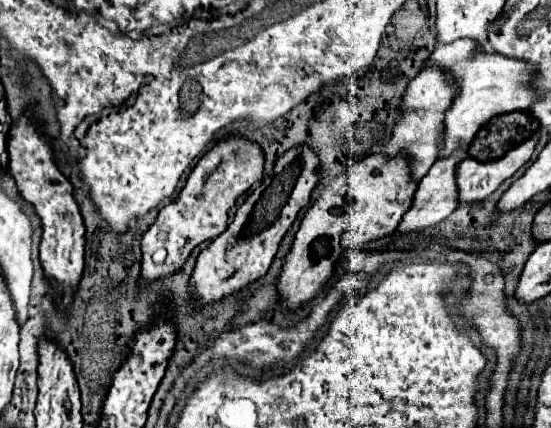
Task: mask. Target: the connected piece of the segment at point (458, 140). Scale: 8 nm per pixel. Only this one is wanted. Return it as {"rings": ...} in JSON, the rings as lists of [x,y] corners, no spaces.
{"rings":[[[455,41],[453,45],[437,47],[429,59],[425,59],[425,67],[439,67],[447,73],[447,83],[455,85],[457,93],[443,113],[443,143],[439,145],[437,159],[445,159],[455,151],[463,151],[465,143],[469,143],[477,129],[485,125],[493,115],[511,113],[519,109],[527,109],[535,101],[535,91],[529,85],[531,67],[525,61],[509,59],[499,53],[481,53],[481,49],[473,49],[473,41]]]}

